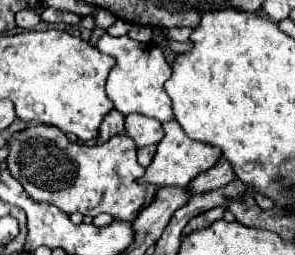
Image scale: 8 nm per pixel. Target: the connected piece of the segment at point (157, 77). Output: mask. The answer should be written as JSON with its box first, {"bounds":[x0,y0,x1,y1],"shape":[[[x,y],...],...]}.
{"bounds":[96,33,174,121],"shape":[[[104,33],[98,39],[96,47],[102,53],[116,59],[116,65],[106,83],[106,93],[112,99],[116,111],[120,111],[122,115],[140,113],[140,115],[154,117],[160,121],[174,119],[174,113],[170,107],[170,97],[164,91],[164,83],[170,77],[170,65],[166,61],[162,49],[156,43],[140,43],[140,41],[130,39],[128,35],[112,37],[112,35]]]}

